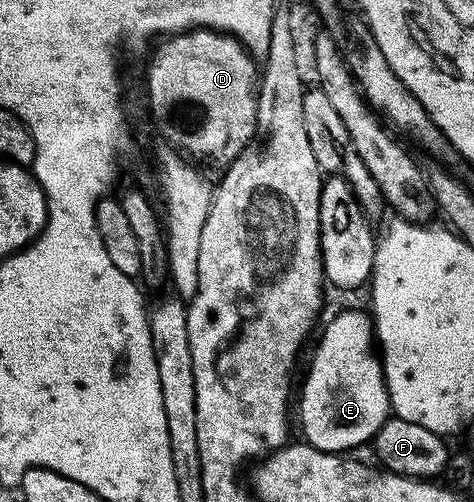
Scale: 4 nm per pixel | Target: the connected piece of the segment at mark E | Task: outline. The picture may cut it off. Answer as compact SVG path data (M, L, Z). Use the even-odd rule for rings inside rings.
M355 309L339 313L324 327L323 334L319 337L319 346L311 357L307 378L303 381L303 398L299 401L299 421L303 424L302 440L326 453L343 455L355 451L351 449L366 441L368 444L391 413L387 380L383 377L383 362L373 336L373 321L366 312L363 313L358 313Z

